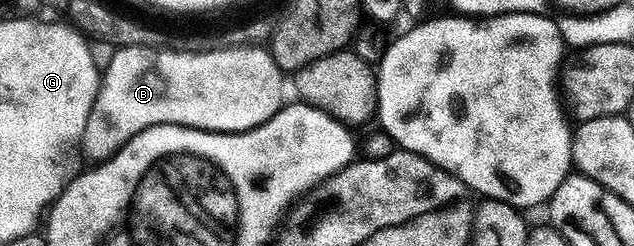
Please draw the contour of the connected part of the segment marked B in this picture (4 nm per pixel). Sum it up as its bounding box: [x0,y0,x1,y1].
[81,44,285,162]

